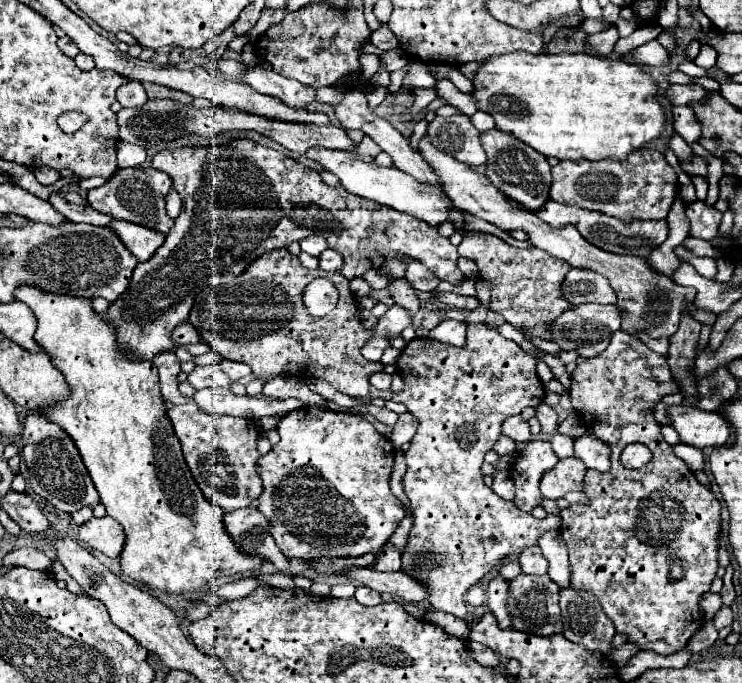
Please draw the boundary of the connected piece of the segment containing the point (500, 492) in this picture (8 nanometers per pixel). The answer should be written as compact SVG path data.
M498 471L498 473L494 473L492 477L494 477L494 485L492 485L494 493L496 493L498 497L502 497L502 499L512 501L512 499L514 499L514 483L512 483L512 479L510 479L510 473L508 473L508 471Z

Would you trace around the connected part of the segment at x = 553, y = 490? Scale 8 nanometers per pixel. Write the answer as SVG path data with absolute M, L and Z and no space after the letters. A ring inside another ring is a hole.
M576 457L560 459L558 465L550 469L550 473L546 473L546 477L542 477L540 481L542 497L556 501L570 491L582 491L584 473L586 473L586 467Z

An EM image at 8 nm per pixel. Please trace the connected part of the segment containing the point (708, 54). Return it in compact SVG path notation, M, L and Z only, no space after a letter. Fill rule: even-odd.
M702 47L700 55L698 55L698 59L694 63L700 65L700 67L704 67L704 69L710 69L712 63L716 63L716 51L712 47Z

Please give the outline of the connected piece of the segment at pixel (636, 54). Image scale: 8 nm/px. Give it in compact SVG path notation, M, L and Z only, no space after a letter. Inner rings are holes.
M654 39L650 43L644 43L642 47L632 51L632 59L644 63L644 65L654 65L654 67L662 67L668 63L668 51Z

